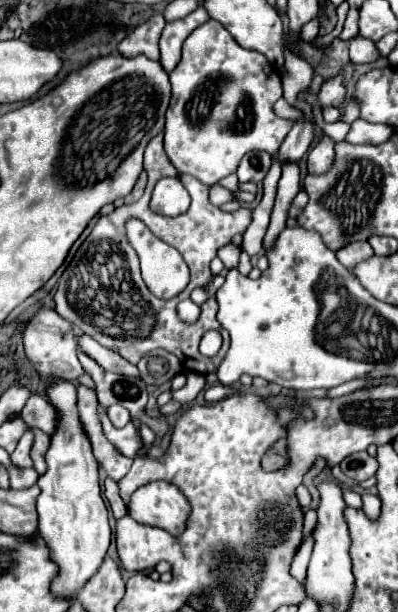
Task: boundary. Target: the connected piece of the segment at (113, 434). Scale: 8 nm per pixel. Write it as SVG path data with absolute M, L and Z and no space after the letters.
M98 405L98 416L102 420L102 428L104 428L104 434L106 438L128 458L134 458L136 452L142 448L142 440L134 428L134 424L130 422L128 426L124 426L124 430L120 428L114 428L112 422L107 417L106 410L102 406Z

